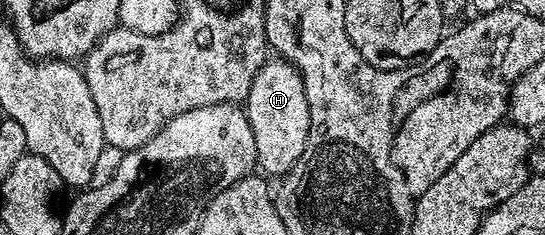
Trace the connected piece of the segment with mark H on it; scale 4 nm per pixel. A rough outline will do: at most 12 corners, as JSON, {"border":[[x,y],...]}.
{"border":[[267,59],[244,111],[257,167],[285,177],[304,154],[308,98],[297,68]]}

